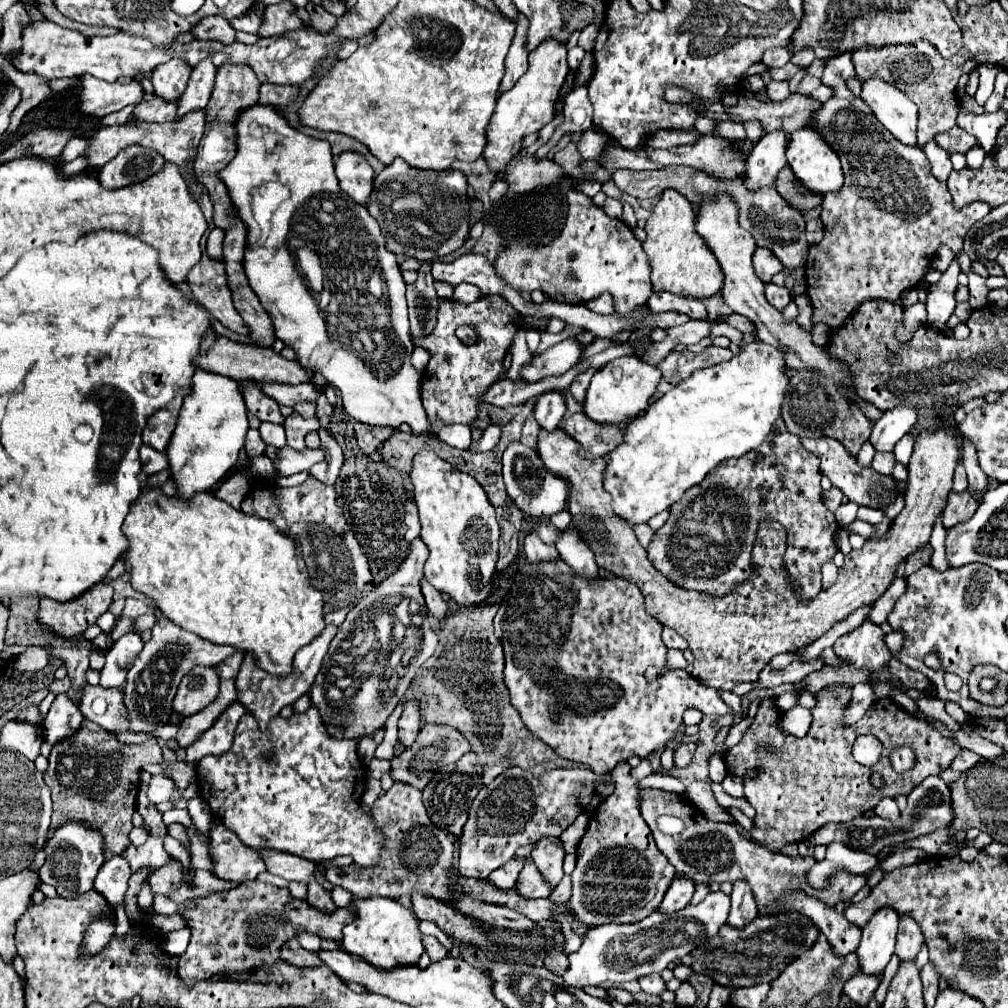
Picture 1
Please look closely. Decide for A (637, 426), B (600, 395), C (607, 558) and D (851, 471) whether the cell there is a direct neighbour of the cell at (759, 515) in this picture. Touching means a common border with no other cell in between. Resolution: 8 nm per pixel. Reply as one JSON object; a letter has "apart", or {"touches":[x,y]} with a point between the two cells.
{"A":{"touches":[727,459]},"B":"apart","C":{"touches":[749,573]},"D":{"touches":[817,458]}}

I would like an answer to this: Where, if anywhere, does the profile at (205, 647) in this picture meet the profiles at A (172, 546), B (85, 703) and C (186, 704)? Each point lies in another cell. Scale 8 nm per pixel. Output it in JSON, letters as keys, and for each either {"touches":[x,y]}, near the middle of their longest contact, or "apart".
{"A":{"touches":[197,633]},"B":{"touches":[126,710]},"C":{"touches":[175,695]}}

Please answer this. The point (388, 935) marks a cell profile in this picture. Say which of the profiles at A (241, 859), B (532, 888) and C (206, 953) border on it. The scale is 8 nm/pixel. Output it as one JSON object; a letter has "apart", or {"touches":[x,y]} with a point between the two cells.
{"A":"apart","B":"apart","C":{"touches":[349,923]}}

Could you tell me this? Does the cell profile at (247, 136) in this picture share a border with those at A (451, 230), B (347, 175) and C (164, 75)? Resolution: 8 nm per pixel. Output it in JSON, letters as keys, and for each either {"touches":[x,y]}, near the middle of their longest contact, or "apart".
{"A":{"touches":[380,229]},"B":{"touches":[341,187]},"C":"apart"}

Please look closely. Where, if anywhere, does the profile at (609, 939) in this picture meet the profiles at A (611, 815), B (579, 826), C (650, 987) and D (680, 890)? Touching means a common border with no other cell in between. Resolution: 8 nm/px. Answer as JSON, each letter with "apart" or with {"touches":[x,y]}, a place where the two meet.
{"A":{"touches":[625,923]},"B":"apart","C":{"touches":[649,974]},"D":{"touches":[674,910]}}

